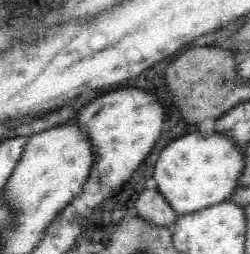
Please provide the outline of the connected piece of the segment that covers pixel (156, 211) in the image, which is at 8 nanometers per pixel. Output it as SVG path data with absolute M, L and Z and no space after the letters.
M144 186L142 194L138 196L134 209L136 217L142 218L150 226L171 229L176 223L176 211L166 203L166 199L156 191L156 188Z

